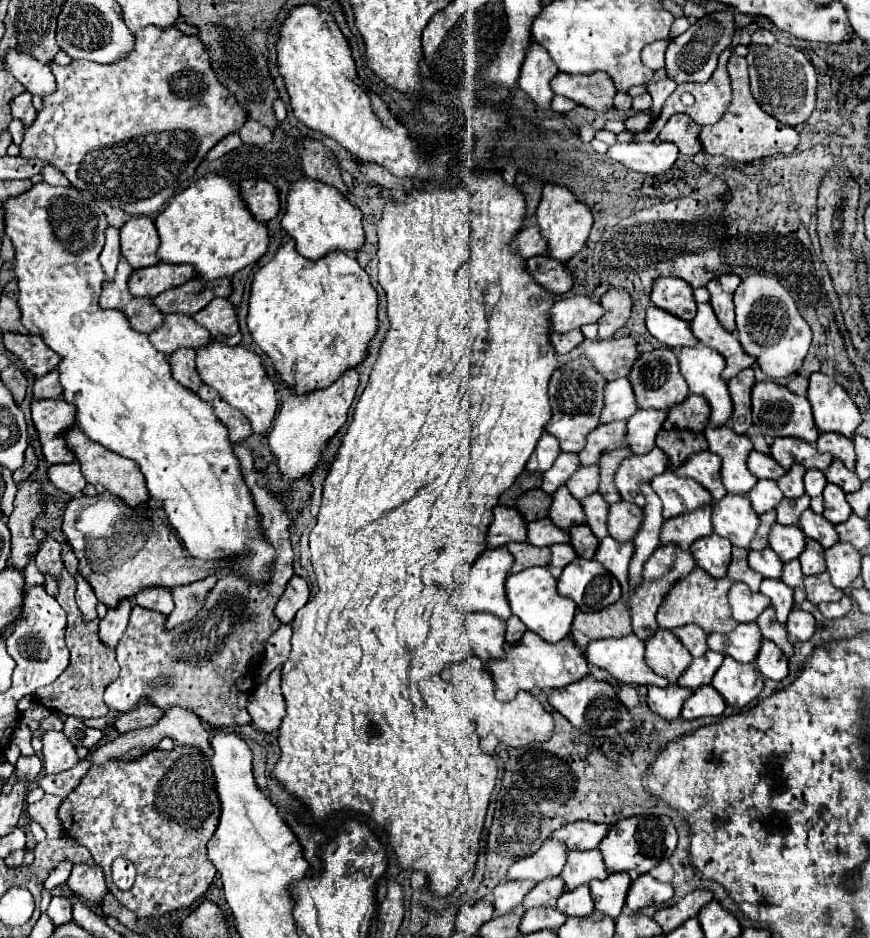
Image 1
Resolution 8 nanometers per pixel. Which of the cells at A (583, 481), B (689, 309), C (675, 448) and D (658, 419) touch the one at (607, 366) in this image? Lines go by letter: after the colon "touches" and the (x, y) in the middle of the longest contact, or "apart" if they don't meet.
A: apart
B: apart
C: apart
D: apart

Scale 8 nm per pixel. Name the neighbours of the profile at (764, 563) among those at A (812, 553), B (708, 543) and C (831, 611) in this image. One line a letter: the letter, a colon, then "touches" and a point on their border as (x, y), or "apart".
A: apart
B: apart
C: apart

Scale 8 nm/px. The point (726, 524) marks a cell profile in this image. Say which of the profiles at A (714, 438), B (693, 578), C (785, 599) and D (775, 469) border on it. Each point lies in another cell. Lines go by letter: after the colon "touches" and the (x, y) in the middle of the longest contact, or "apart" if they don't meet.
A: touches (736, 494)
B: apart
C: apart
D: apart

